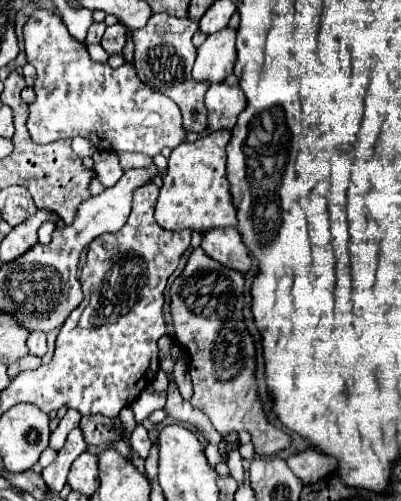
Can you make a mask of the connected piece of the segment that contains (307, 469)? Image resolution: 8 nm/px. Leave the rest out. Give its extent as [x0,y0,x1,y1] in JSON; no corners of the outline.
[286,451,334,483]

